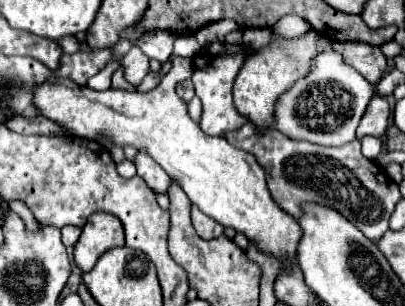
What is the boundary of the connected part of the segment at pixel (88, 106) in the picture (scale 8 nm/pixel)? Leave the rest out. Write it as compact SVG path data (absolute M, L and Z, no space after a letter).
M172 56L172 70L162 78L160 86L150 92L126 92L114 88L92 90L88 86L78 86L68 78L50 76L34 88L32 104L40 116L56 122L70 136L108 142L108 148L134 146L136 150L144 150L204 214L218 220L224 228L230 226L236 232L246 234L262 252L276 256L280 262L284 256L296 258L294 252L302 230L292 216L286 216L286 212L274 204L266 188L264 168L254 156L234 148L224 138L206 136L188 116L186 102L176 94L176 86L182 80L188 80L192 72L192 58Z

